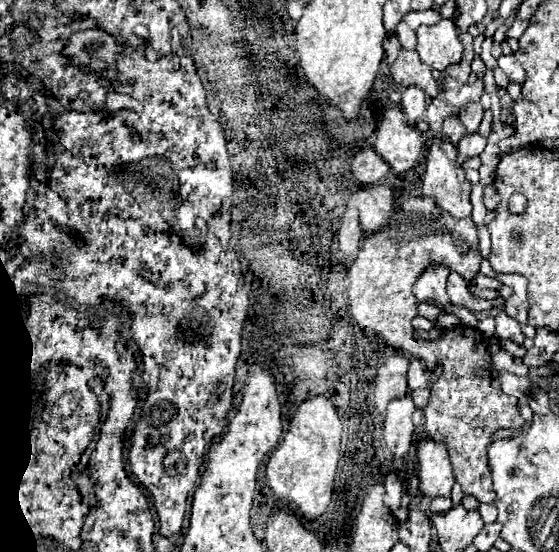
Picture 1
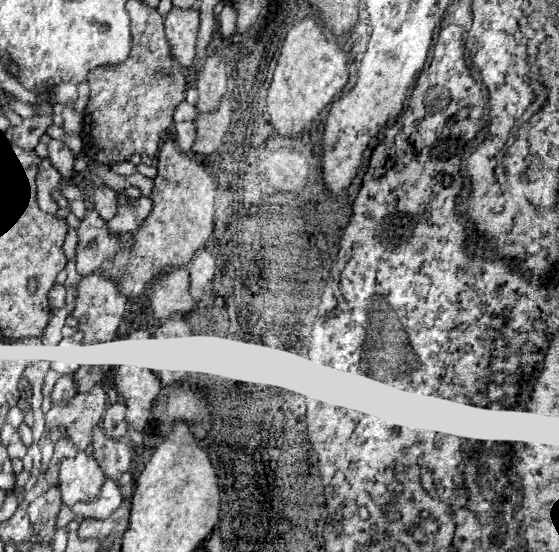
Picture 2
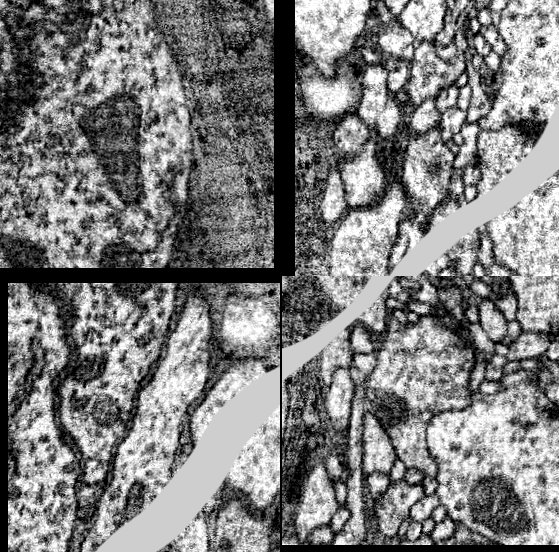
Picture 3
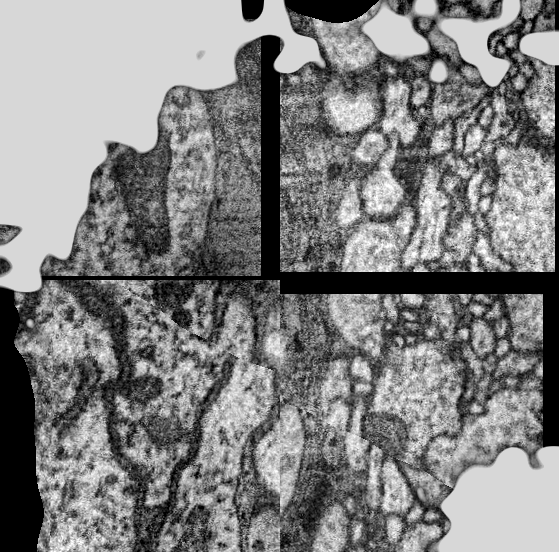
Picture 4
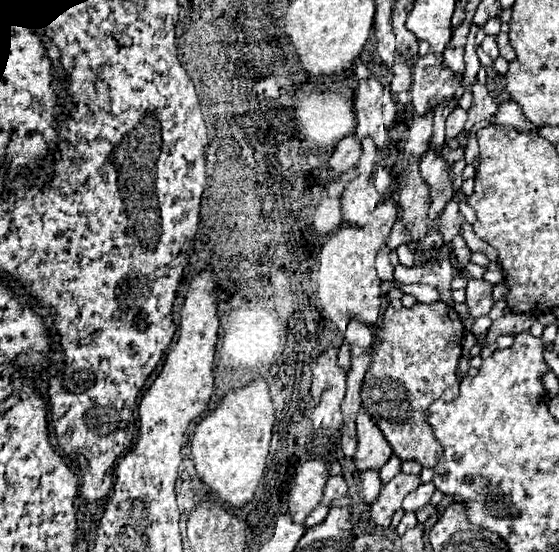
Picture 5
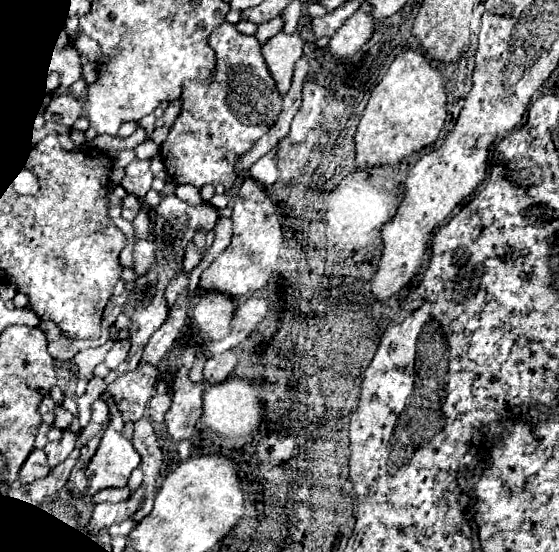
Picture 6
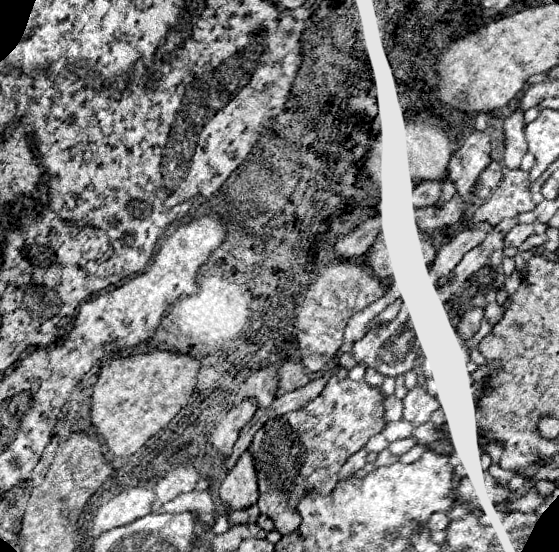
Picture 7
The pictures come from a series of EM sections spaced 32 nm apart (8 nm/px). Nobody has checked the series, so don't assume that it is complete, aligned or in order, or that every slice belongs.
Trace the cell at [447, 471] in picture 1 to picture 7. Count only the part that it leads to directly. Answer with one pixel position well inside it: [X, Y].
[242, 488]

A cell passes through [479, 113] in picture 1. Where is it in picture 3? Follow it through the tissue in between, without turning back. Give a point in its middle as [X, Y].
[446, 100]

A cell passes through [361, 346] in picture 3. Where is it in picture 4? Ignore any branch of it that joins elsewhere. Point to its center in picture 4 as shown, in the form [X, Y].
[362, 371]

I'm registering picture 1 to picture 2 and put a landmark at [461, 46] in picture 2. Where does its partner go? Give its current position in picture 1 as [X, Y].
[158, 514]

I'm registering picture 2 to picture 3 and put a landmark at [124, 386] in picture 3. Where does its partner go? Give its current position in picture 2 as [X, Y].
[414, 125]

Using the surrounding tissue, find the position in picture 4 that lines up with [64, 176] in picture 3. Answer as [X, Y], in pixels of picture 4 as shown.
[92, 221]

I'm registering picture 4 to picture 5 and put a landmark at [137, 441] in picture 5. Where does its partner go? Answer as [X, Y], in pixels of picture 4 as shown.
[197, 451]

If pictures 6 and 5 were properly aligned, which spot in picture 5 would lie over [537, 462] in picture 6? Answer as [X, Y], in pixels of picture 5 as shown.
[15, 141]

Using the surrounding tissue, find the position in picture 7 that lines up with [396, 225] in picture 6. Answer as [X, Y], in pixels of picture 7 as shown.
[177, 289]

